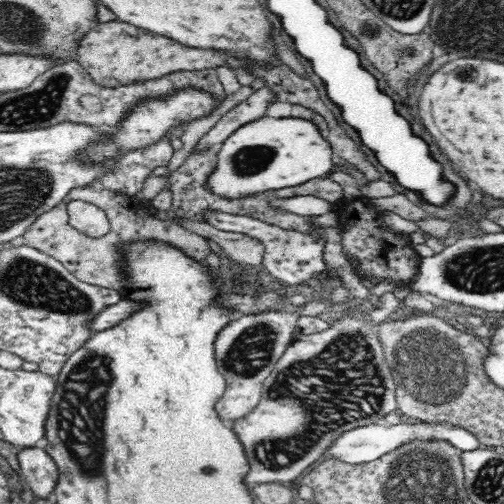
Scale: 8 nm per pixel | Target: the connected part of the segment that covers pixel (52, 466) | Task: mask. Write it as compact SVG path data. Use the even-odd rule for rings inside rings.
M26 448L18 452L20 472L24 476L26 486L32 490L34 496L46 500L50 492L54 492L58 484L58 468L56 462L50 458L46 450L40 448Z

